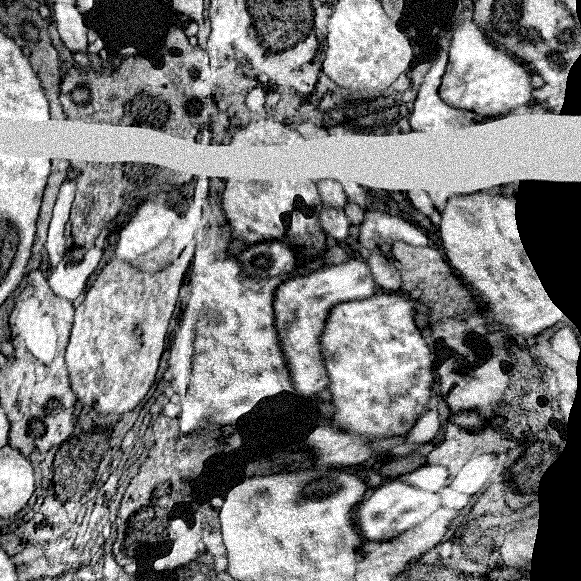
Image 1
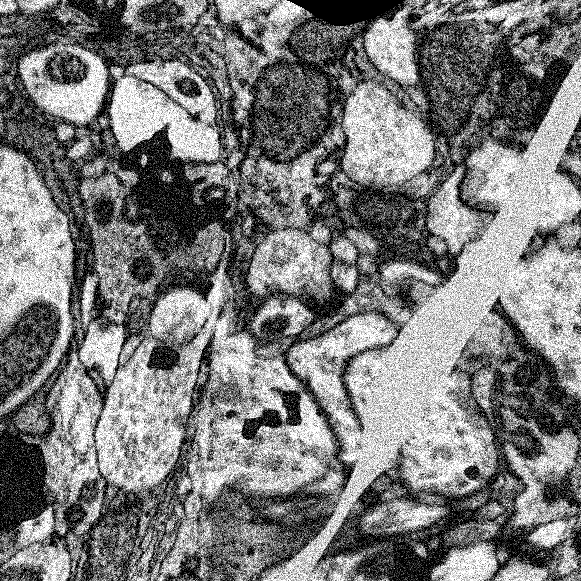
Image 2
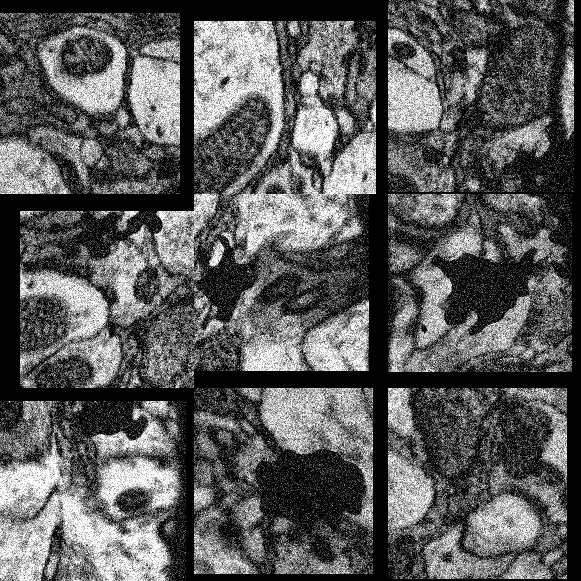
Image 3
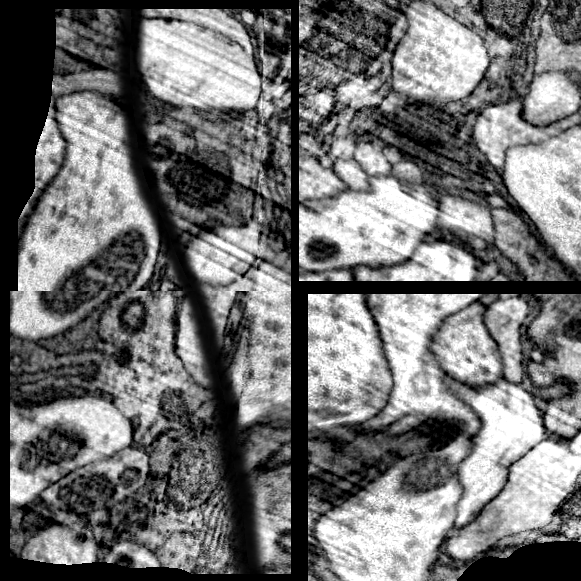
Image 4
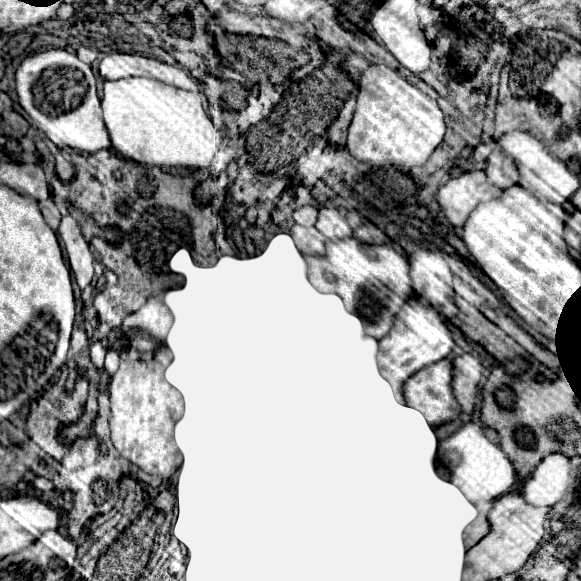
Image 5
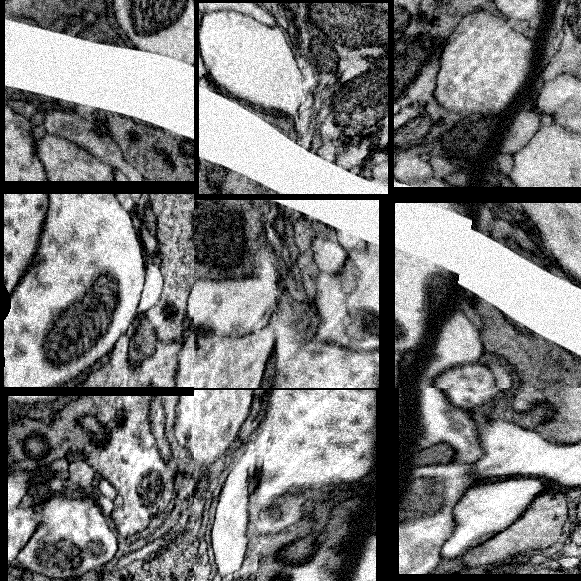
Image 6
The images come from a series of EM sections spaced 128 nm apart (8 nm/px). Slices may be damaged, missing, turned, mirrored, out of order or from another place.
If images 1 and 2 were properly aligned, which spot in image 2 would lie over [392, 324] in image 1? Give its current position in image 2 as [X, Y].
[456, 396]

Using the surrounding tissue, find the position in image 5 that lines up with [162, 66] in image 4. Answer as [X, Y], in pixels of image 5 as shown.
[123, 124]

